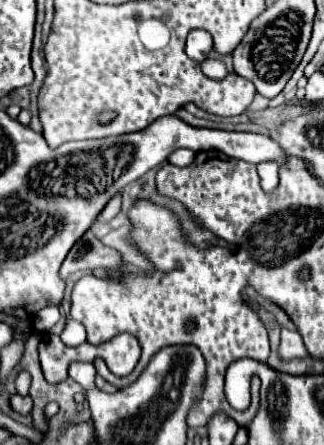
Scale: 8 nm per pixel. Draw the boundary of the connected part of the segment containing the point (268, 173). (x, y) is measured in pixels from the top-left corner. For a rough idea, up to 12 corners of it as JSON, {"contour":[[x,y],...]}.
{"contour":[[275,162],[257,164],[261,188],[275,190],[279,184],[279,168]]}

